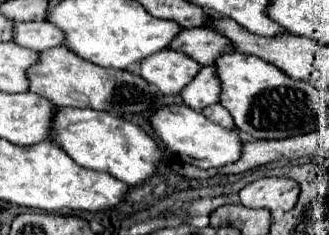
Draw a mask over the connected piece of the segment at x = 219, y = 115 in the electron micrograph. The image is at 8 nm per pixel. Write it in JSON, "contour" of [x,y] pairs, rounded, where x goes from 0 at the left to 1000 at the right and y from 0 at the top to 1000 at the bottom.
{"contour":[[[657,438],[657,447],[632,447],[614,481],[620,481],[638,515],[669,523],[669,532],[687,540],[687,549],[711,549],[711,540],[717,540],[717,532],[711,532],[711,506],[699,498],[699,481],[693,481],[669,438]]]}

